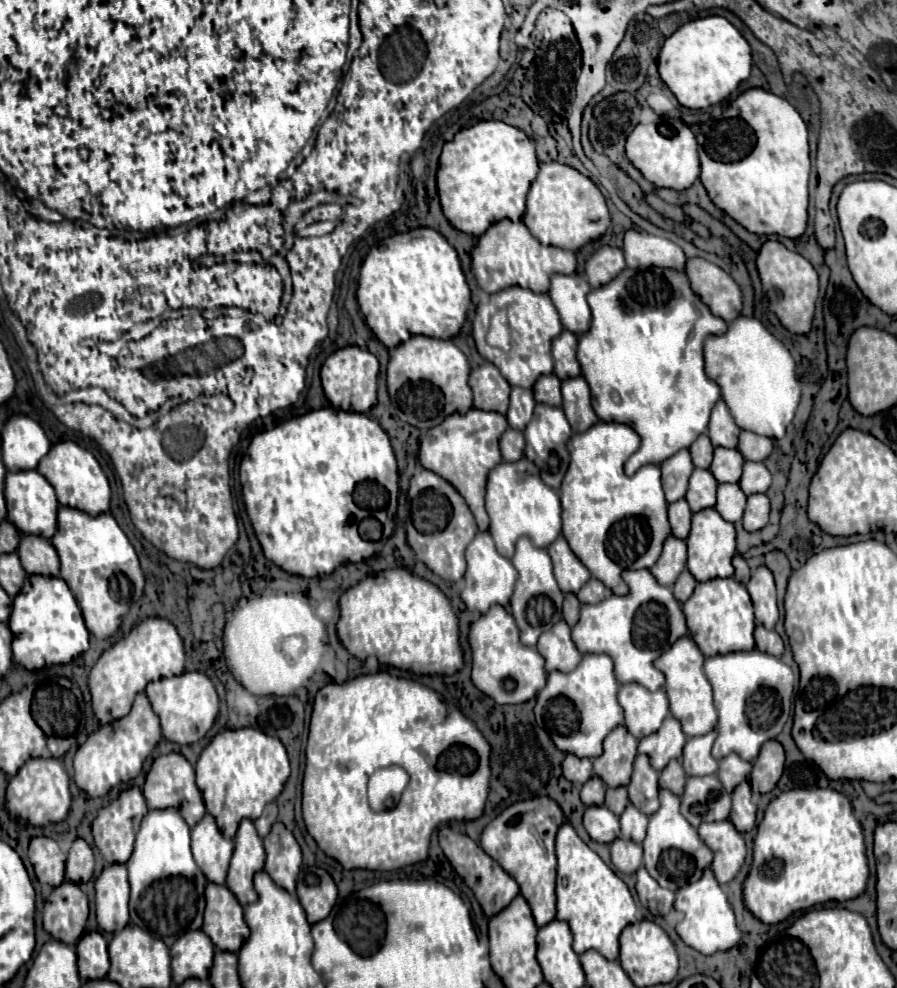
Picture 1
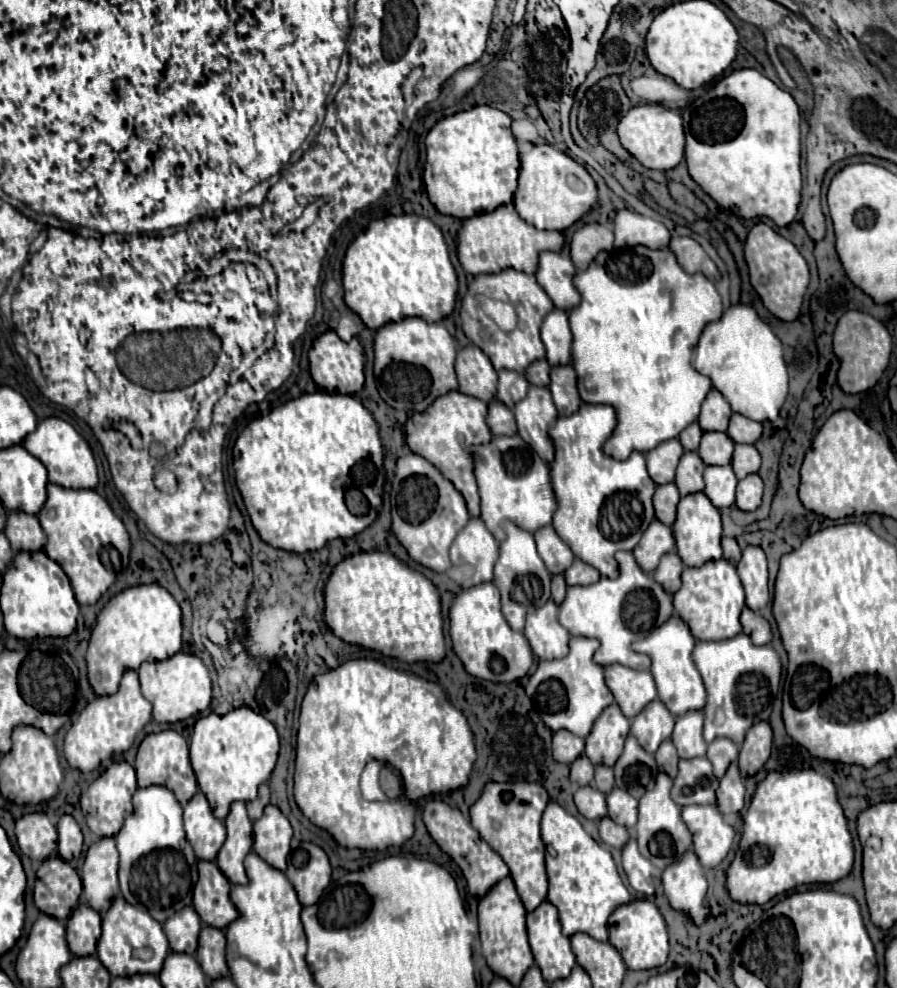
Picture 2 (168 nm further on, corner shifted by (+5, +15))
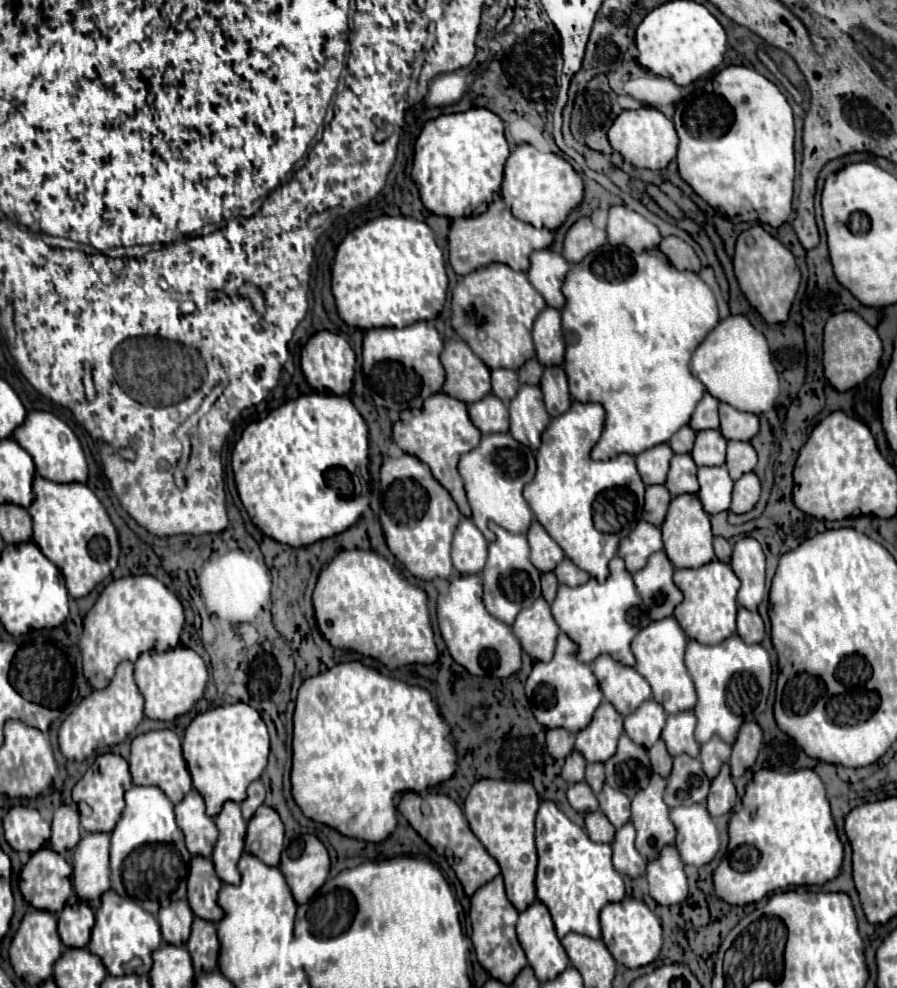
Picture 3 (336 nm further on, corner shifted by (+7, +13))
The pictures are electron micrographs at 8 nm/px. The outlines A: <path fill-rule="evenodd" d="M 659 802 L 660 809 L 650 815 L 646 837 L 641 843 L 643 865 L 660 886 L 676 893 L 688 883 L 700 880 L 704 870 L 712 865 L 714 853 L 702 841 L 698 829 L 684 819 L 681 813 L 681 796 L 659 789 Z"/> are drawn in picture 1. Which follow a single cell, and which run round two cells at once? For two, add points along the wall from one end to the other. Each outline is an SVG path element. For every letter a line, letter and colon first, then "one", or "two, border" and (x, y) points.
A: one

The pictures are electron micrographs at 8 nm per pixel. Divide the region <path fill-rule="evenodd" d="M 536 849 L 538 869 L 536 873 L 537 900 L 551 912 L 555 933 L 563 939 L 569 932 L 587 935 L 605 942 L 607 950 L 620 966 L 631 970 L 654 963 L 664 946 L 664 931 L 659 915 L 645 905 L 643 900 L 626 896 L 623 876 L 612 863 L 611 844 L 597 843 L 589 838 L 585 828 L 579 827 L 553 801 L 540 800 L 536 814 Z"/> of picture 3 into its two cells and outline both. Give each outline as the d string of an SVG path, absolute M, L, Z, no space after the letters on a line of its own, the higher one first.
M540 800L536 814L537 900L551 912L555 933L563 939L569 932L601 938L600 913L605 905L618 903L626 897L623 876L612 863L611 844L597 843L589 838L553 801Z
M626 896L623 901L605 905L600 913L602 941L615 962L631 970L654 963L664 946L664 931L659 915L645 904L641 899Z

